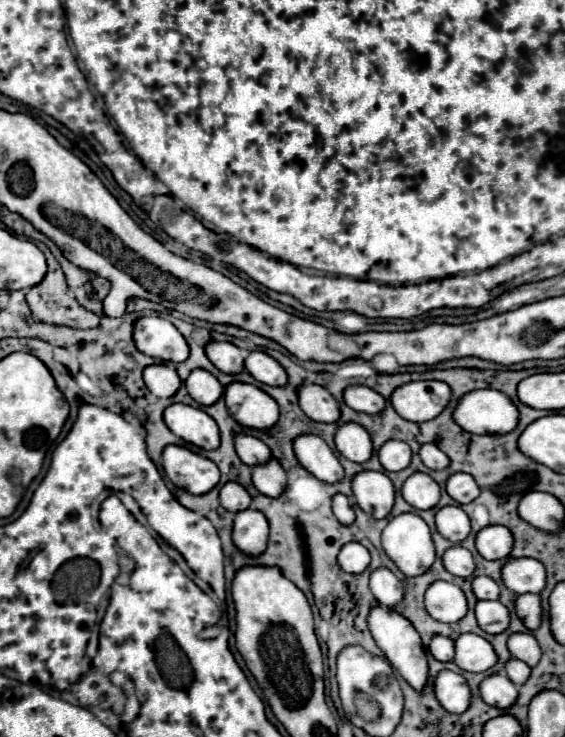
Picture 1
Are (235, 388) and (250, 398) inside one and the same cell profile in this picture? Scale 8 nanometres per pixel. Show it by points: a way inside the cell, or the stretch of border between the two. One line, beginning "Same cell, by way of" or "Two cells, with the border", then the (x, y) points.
Same cell, by way of (251, 396)

